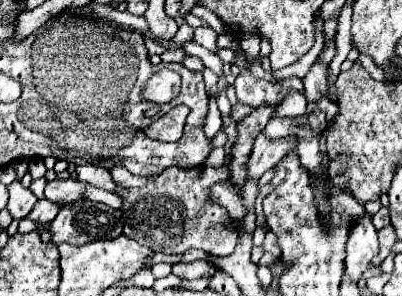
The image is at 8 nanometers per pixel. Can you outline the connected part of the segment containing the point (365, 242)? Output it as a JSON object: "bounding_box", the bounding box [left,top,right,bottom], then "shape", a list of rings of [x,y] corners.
{"bounding_box":[346,212,378,280],"shape":[[[364,212],[362,218],[352,222],[350,236],[346,242],[346,276],[358,280],[370,260],[378,254],[378,234],[372,224],[372,216]]]}

